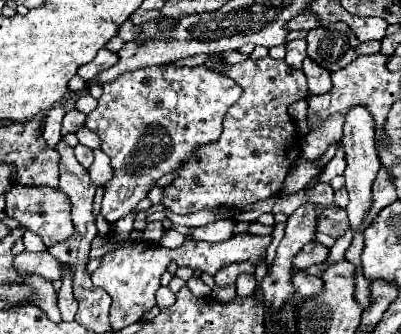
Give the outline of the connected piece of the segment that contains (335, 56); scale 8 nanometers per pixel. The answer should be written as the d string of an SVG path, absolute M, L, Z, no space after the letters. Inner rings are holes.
M343 22L311 30L307 36L307 44L309 44L309 58L313 58L319 66L327 68L329 72L345 68L359 56L381 52L379 40L361 42L353 34L353 30L349 30L347 24Z

